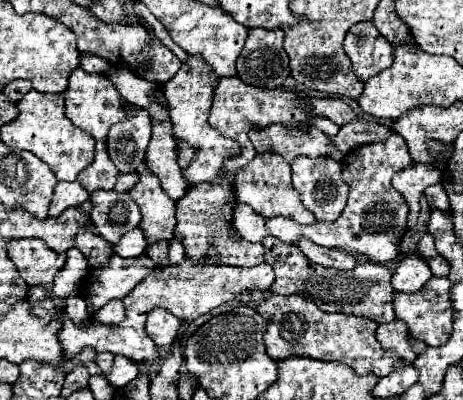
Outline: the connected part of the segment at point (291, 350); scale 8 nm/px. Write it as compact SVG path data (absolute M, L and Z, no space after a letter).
M271 295L265 299L257 313L267 319L267 329L263 333L263 341L267 347L267 353L281 361L291 355L305 355L319 361L339 361L347 367L351 367L359 375L375 373L377 377L385 377L393 373L397 367L405 365L405 361L391 349L385 349L377 337L377 325L371 319L355 317L355 315L343 315L343 313L325 313L315 303L305 301L299 295Z

